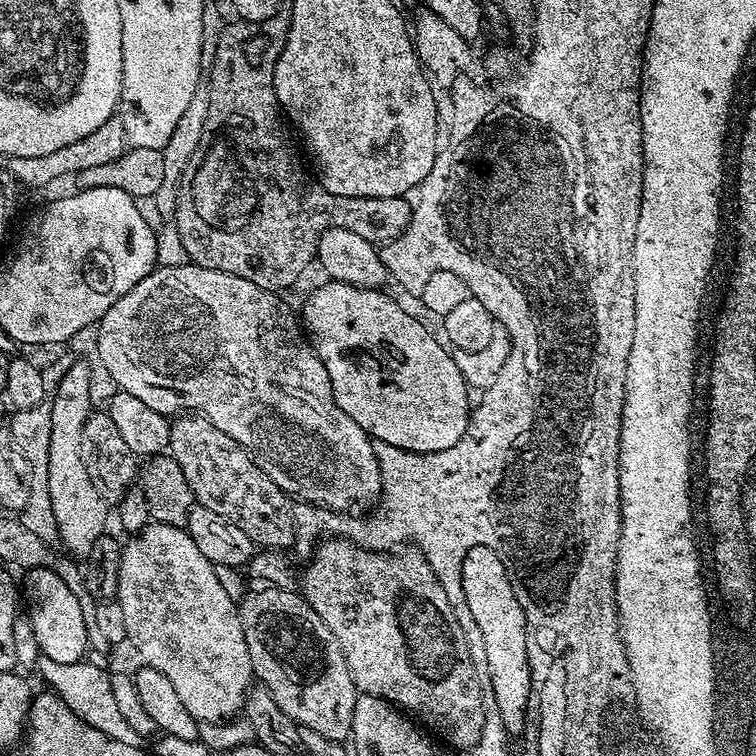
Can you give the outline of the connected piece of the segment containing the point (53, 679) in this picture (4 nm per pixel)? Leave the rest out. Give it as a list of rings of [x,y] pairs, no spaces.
[[[41,659],[38,665],[38,672],[48,679],[47,687],[59,696],[70,710],[84,723],[94,726],[102,734],[106,734],[117,745],[128,748],[136,748],[142,740],[142,734],[124,716],[122,705],[114,698],[112,689],[112,676],[104,673],[96,664],[81,662],[78,664],[63,664],[53,660]]]

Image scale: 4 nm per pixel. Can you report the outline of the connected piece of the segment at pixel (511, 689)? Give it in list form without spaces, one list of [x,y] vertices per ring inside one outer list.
[[[484,544],[474,546],[462,557],[462,563],[462,594],[468,598],[467,609],[471,617],[476,618],[476,624],[484,635],[484,652],[488,655],[488,672],[492,675],[490,690],[496,694],[495,707],[506,717],[508,725],[513,729],[520,728],[524,724],[524,711],[528,708],[528,695],[532,692],[532,668],[528,665],[528,616],[516,597],[517,585],[510,575],[509,565],[495,548],[487,548]]]

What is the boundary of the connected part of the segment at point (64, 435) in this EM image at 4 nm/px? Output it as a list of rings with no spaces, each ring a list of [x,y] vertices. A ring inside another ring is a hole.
[[[77,362],[69,370],[66,375],[56,385],[54,398],[51,399],[52,405],[52,426],[53,434],[50,436],[49,460],[46,473],[48,480],[48,498],[51,501],[50,509],[59,520],[59,539],[64,539],[64,544],[73,552],[74,555],[80,558],[87,558],[91,552],[91,547],[94,546],[95,540],[100,537],[101,529],[104,527],[104,519],[108,516],[109,505],[104,502],[95,502],[96,504],[88,504],[88,500],[95,501],[97,499],[96,491],[90,487],[88,483],[88,475],[86,474],[86,465],[84,464],[84,432],[85,422],[92,413],[92,380],[90,378],[89,368],[83,362]]]

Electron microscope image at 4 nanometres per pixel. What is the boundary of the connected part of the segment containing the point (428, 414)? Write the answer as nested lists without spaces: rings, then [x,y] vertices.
[[[332,280],[327,282],[304,304],[304,316],[302,312],[302,324],[310,337],[311,343],[320,356],[320,361],[326,366],[328,377],[332,380],[332,393],[336,396],[338,406],[346,410],[354,422],[362,426],[362,430],[372,437],[373,441],[380,444],[389,444],[395,448],[414,452],[441,452],[442,450],[454,446],[462,434],[466,434],[470,423],[470,403],[468,404],[468,394],[470,387],[464,380],[463,370],[458,367],[451,351],[448,352],[399,304],[396,300],[391,300],[384,293],[384,290],[366,288],[358,284],[345,284],[343,280]]]

